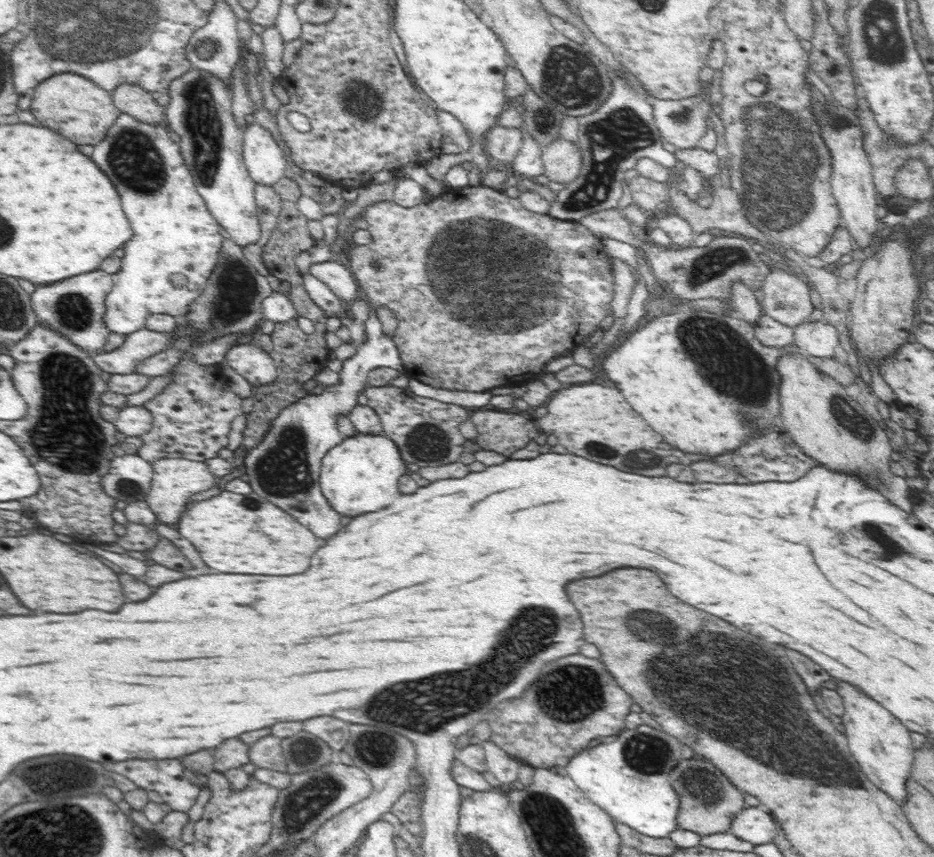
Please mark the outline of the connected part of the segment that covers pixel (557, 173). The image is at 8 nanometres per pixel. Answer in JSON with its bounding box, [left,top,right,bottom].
[542,138,582,184]

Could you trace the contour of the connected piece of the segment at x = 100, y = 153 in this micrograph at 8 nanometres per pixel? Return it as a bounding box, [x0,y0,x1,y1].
[92,113,224,335]

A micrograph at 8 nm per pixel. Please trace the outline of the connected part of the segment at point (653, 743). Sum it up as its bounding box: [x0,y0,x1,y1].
[565,724,683,838]

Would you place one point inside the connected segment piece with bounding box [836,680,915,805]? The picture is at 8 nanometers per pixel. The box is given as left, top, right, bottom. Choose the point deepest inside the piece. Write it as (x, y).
(878, 742)

